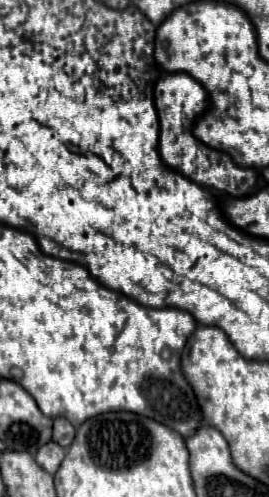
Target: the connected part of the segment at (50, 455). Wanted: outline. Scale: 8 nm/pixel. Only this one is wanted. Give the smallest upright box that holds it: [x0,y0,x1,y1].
[35,442,65,474]

